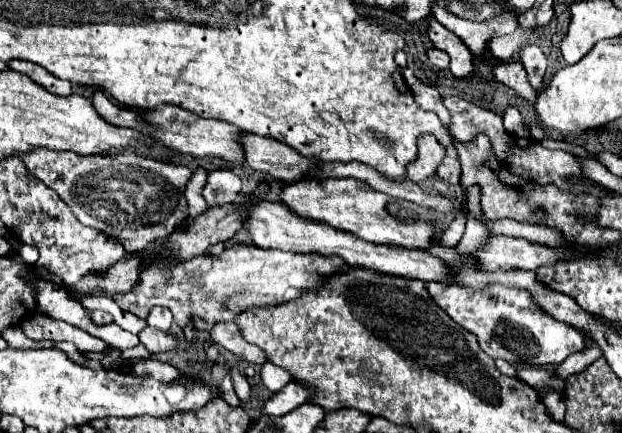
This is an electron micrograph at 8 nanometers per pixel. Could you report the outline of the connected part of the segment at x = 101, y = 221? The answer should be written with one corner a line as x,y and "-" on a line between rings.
36,148
18,156
32,176
56,190
84,226
118,238
122,244
128,238
126,234
136,230
138,248
146,248
152,240
172,234
188,216
184,186
192,172
186,166
142,158
134,152
120,156
80,156
76,152

